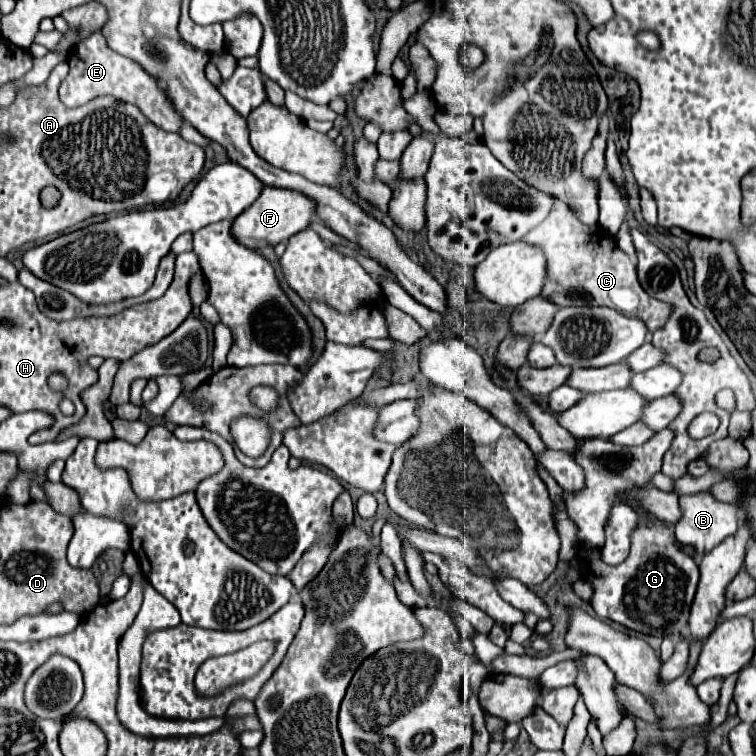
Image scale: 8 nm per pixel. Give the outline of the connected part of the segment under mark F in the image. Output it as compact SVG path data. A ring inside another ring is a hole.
M263 187L259 199L233 221L233 235L249 249L277 245L281 241L287 241L291 235L299 233L301 229L309 227L311 219L315 217L315 211L317 211L317 203L305 193L293 189Z

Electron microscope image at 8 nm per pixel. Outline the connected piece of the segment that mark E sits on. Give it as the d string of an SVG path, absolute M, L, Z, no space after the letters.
M96 32L77 44L68 58L68 64L69 74L59 89L59 97L67 107L85 105L97 95L113 95L119 101L137 105L151 123L165 131L179 133L179 129L183 127L185 119L177 113L169 95L159 89L157 79L149 75L139 63L111 51L101 32Z

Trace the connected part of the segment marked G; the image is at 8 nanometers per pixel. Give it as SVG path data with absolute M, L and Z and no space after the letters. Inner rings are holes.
M671 429L659 431L647 445L641 447L621 447L611 439L583 439L575 451L575 461L585 471L585 487L577 493L569 493L565 499L567 513L577 525L577 559L581 567L581 579L589 581L593 587L591 607L601 619L611 619L625 625L627 629L667 637L677 635L687 629L689 607L695 597L699 583L699 567L693 557L683 553L677 545L675 533L667 521L639 509L637 499L629 499L633 489L649 487L651 477L659 473L661 459L671 447L675 433ZM615 505L629 505L641 517L639 525L631 533L631 553L617 565L605 565L601 561L601 549L605 543L605 525L611 509Z

